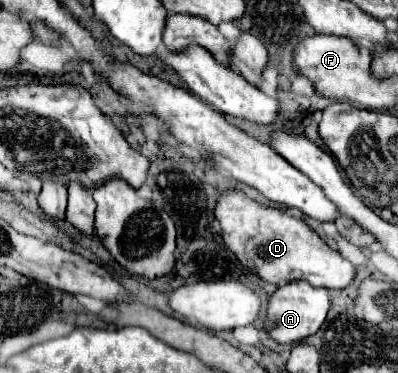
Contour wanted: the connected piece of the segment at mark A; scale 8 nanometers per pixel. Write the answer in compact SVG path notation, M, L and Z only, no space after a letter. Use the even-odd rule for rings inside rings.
M288 282L280 286L270 302L268 302L268 312L266 312L266 332L270 334L272 340L280 344L298 344L300 340L312 336L318 332L322 326L326 314L330 308L330 294L328 290L322 288L312 288L308 282Z

